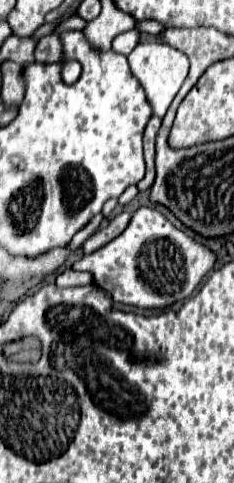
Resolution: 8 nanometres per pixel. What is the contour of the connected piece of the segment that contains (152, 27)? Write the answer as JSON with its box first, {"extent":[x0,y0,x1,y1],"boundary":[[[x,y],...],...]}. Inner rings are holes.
{"extent":[137,20,165,37],"boundary":[[[154,20],[142,21],[137,24],[137,27],[140,29],[140,31],[143,31],[156,37],[159,36],[159,34],[162,33],[165,29],[163,25]]]}

